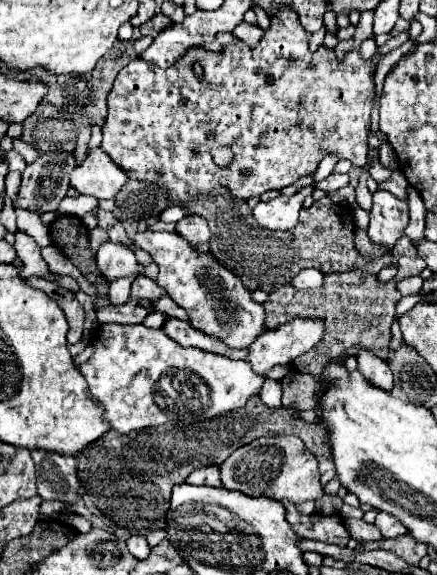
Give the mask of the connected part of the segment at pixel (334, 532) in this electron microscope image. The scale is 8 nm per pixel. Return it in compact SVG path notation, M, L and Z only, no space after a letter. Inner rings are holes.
M282 500L286 508L286 520L292 524L292 528L298 532L300 538L310 538L326 544L346 546L350 540L350 534L344 526L344 520L338 514L322 516L322 514L310 514L304 516L296 510L296 506L290 500Z

